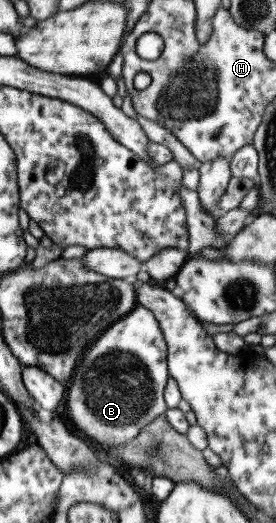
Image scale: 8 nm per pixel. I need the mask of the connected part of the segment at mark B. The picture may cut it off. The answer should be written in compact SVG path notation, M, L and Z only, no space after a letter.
M136 303L128 313L104 330L75 364L67 386L67 412L77 429L101 444L121 447L155 417L167 410L163 390L169 374L166 368L166 344L158 322L143 305Z

